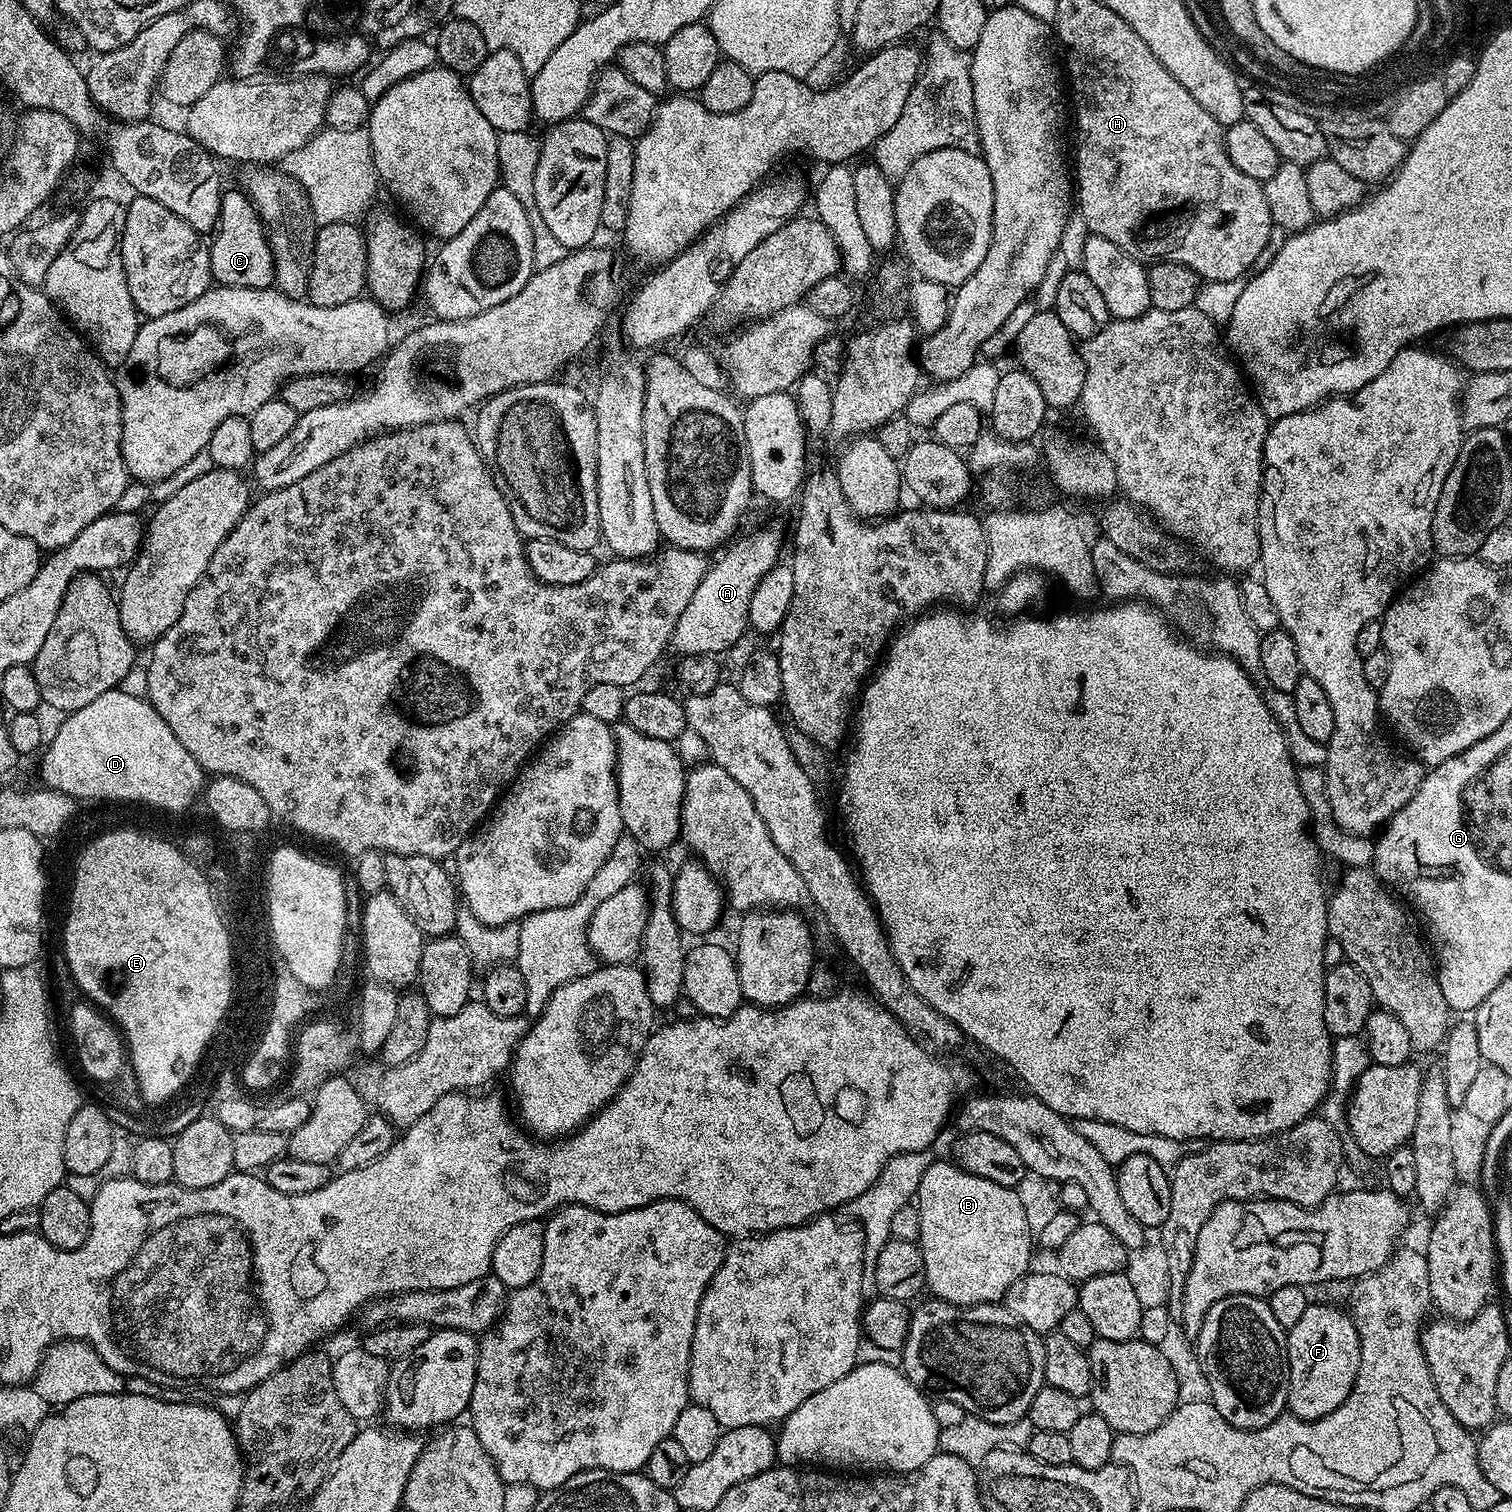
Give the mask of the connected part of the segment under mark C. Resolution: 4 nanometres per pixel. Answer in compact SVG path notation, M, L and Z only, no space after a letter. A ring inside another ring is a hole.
M225 191L220 198L220 220L208 249L213 281L226 288L271 288L275 285L276 275L264 223L243 191L235 191Z

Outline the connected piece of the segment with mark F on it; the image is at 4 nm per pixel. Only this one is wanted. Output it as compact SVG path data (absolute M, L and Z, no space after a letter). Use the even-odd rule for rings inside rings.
M1309 1303L1306 1314L1288 1333L1288 1407L1287 1411L1299 1420L1321 1420L1346 1402L1360 1365L1360 1338L1351 1315L1332 1304Z

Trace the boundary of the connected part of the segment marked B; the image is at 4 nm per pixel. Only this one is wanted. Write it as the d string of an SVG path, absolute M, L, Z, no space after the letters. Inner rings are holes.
M937 1158L930 1166L930 1170L926 1170L926 1174L922 1174L922 1182L918 1182L918 1190L914 1201L918 1214L922 1218L922 1230L920 1231L918 1243L922 1250L922 1262L926 1262L924 1283L927 1291L935 1299L944 1300L947 1304L958 1304L961 1308L971 1308L974 1304L994 1304L1003 1301L1006 1290L1010 1290L1010 1286L1014 1286L1014 1282L1018 1282L1018 1278L1022 1278L1024 1273L1029 1271L1031 1265L1028 1263L1032 1260L1034 1232L1033 1229L1032 1232L1028 1229L1028 1212L1024 1209L1024 1200L1019 1196L1021 1193L1017 1189L998 1186L998 1182L990 1182L986 1178L978 1178L974 1174L967 1172L965 1168L961 1168L959 1164L951 1159L948 1160Z

